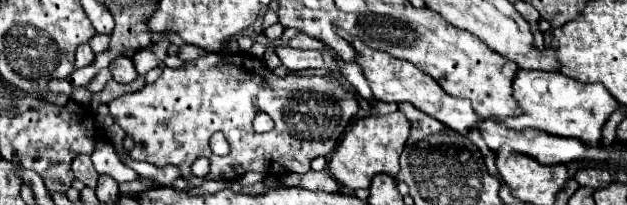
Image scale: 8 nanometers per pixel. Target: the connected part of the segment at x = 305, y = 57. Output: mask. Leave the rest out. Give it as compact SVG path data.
M277 48L275 54L289 70L305 68L323 68L323 56L319 50L295 50L295 48Z

